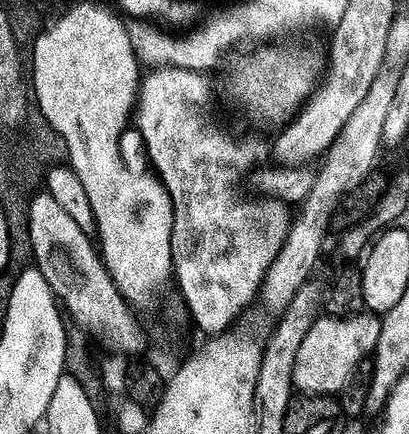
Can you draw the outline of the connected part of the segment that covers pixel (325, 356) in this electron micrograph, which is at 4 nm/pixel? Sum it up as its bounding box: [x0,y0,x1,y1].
[293,312,380,395]

